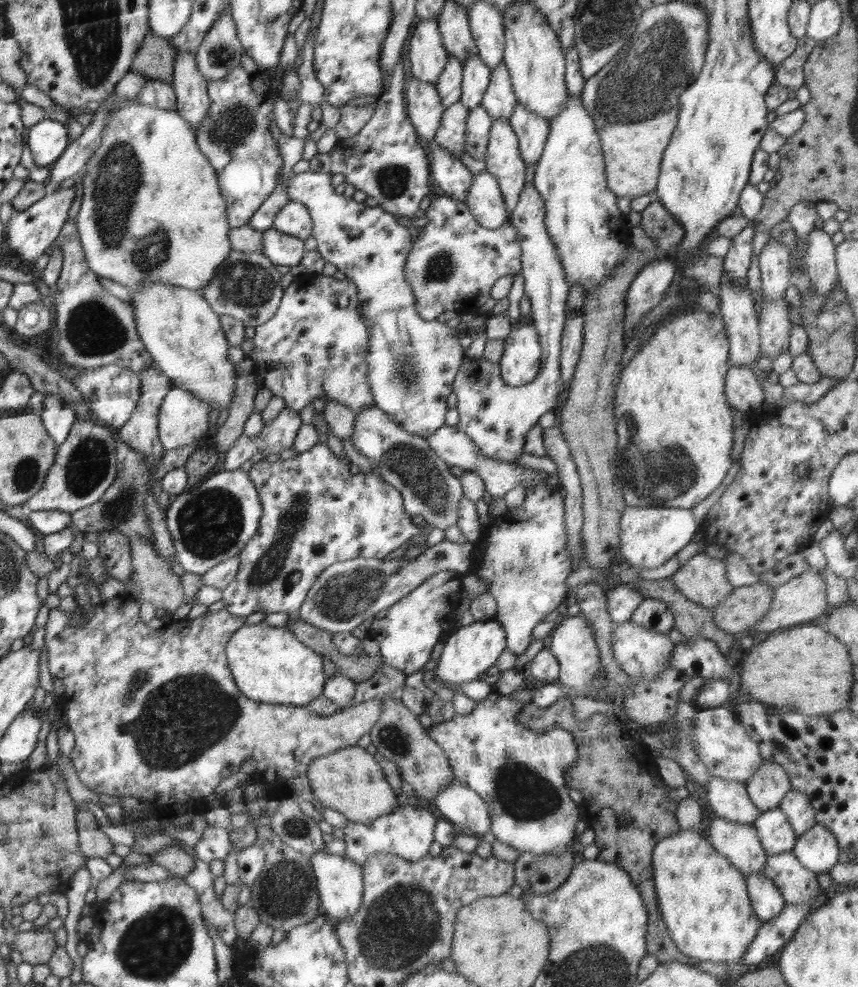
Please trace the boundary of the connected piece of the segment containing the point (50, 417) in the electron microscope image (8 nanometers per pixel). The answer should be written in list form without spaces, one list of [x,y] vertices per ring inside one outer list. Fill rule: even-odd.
[[[45,395],[43,410],[41,416],[47,433],[52,435],[56,444],[63,444],[76,422],[73,407],[66,404],[61,397]]]

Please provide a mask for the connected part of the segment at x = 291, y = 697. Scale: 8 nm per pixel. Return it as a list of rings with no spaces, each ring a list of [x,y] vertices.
[[[264,621],[241,626],[227,642],[225,653],[239,692],[258,703],[304,707],[322,695],[325,685],[323,658],[302,644],[288,627],[267,625]]]

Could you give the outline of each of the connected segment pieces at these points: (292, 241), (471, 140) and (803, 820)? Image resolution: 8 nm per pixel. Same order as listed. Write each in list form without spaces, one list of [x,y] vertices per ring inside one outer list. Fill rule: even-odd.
[[[274,227],[263,232],[263,253],[275,264],[281,266],[298,266],[304,252],[301,238],[290,236]]]
[[[482,105],[469,111],[465,128],[465,153],[474,160],[485,160],[492,118]]]
[[[791,790],[778,806],[787,816],[788,822],[797,837],[802,836],[817,823],[815,821],[815,810],[809,802],[810,800],[805,794]]]

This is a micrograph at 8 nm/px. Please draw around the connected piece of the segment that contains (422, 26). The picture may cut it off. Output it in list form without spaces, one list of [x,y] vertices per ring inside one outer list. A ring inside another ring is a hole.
[[[436,19],[417,20],[408,48],[412,77],[436,86],[438,77],[446,67],[448,55]]]

